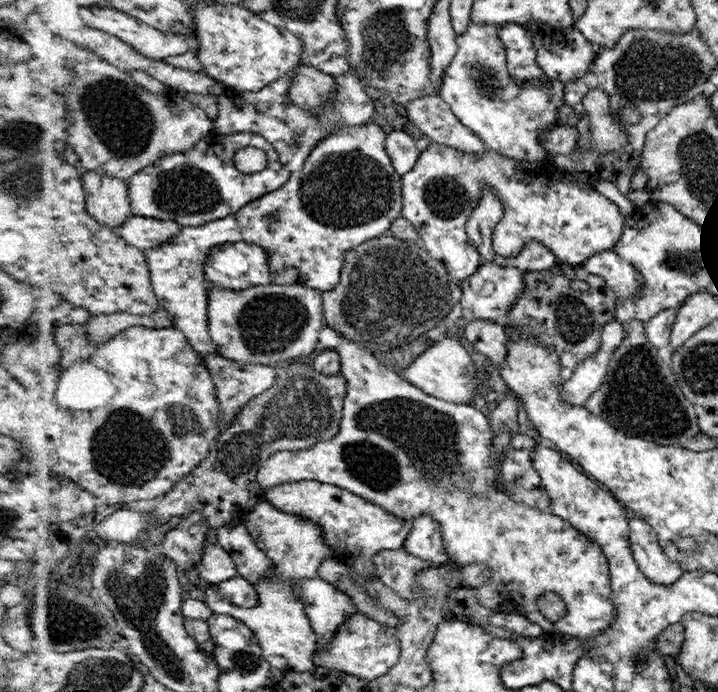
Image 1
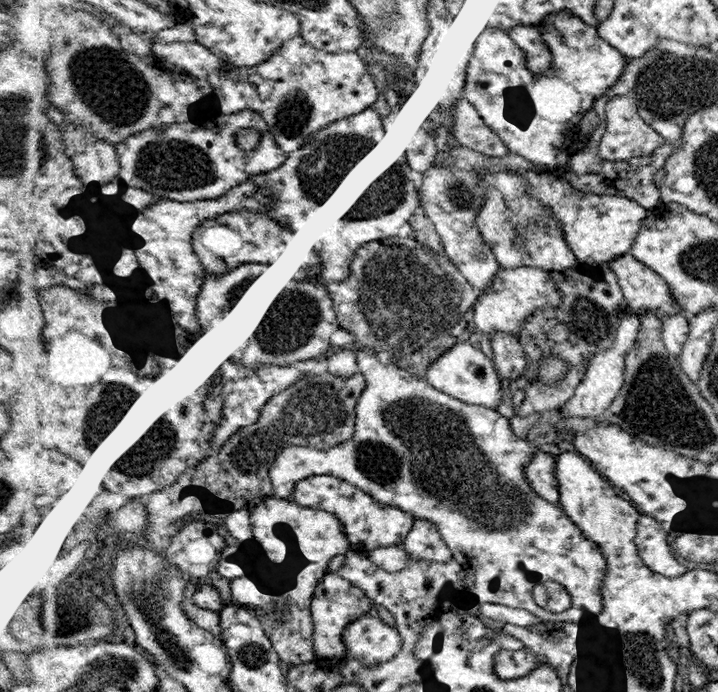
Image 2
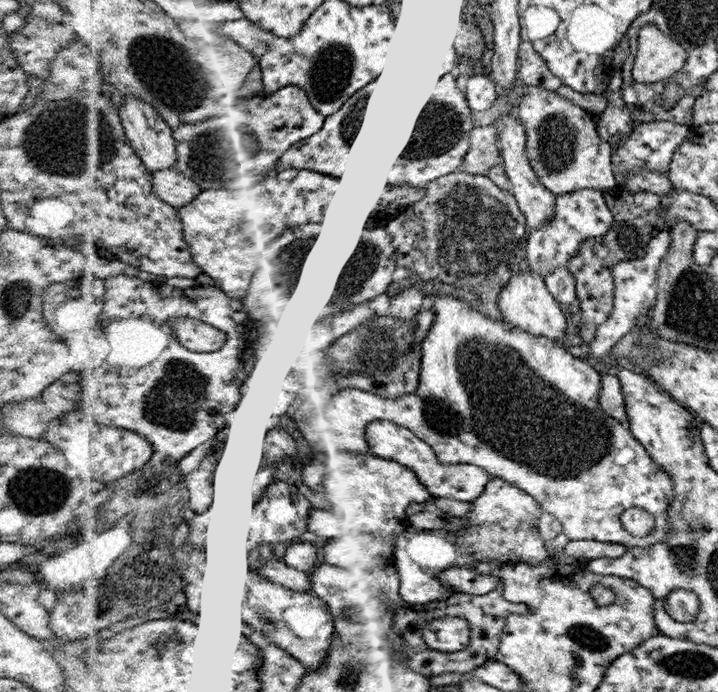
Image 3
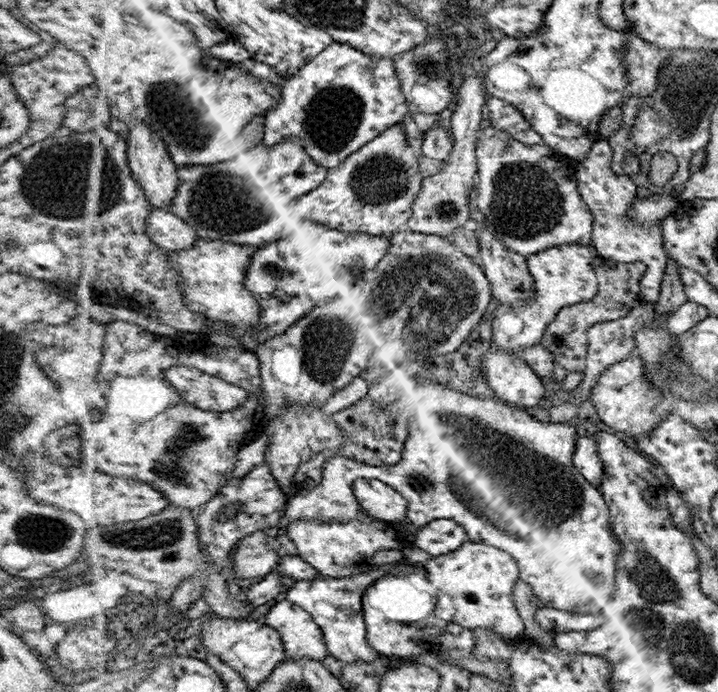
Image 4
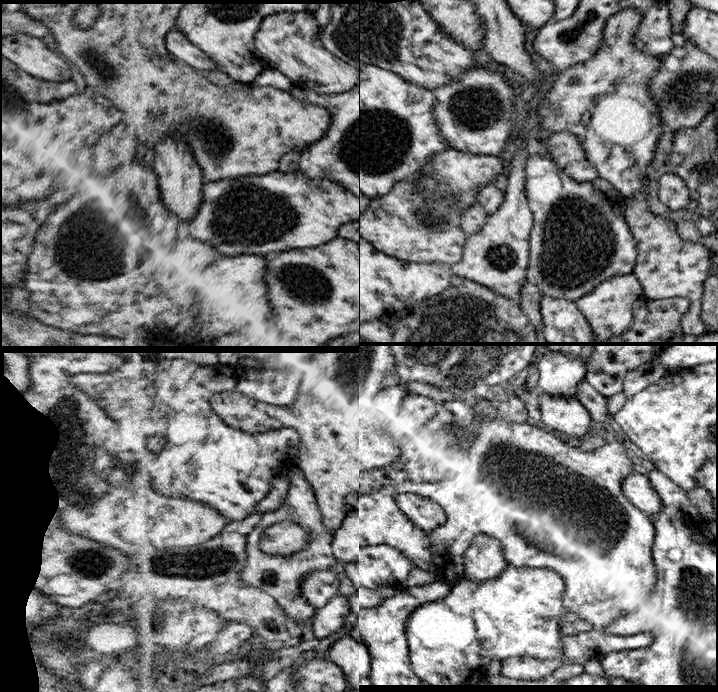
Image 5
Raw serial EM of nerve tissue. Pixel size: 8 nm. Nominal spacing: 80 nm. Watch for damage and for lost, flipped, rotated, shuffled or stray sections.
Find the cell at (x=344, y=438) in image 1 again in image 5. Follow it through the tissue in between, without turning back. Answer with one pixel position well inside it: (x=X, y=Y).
(x=542, y=502)

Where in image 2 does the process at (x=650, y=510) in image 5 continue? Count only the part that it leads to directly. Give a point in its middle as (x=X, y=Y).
(x=543, y=473)

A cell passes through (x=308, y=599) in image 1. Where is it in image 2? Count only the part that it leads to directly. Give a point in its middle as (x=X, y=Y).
(x=336, y=603)

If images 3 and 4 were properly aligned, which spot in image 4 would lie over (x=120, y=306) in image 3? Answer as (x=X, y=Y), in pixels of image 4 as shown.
(x=118, y=357)

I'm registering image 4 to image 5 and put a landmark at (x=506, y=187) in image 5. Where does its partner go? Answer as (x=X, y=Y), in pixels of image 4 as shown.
(x=456, y=144)

